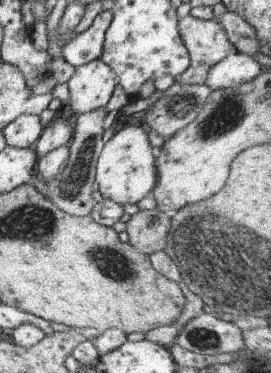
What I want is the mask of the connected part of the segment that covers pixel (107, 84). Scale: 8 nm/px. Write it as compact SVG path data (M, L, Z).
M101 59L75 68L67 82L72 112L87 113L101 109L108 104L116 84L116 73Z

